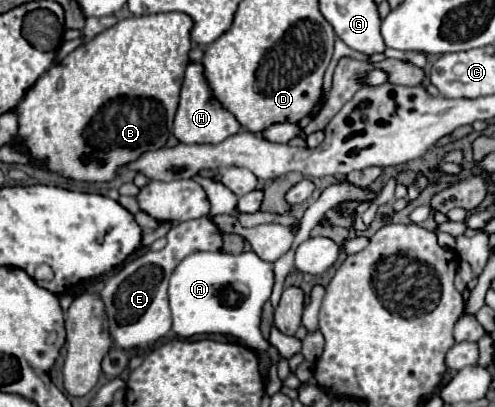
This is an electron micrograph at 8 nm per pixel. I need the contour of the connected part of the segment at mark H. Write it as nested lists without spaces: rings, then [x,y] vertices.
[[[189,64],[185,70],[185,80],[181,88],[181,100],[175,114],[173,134],[183,144],[219,144],[221,140],[237,134],[241,124],[235,120],[231,112],[227,112],[217,100],[213,100],[211,90],[203,76],[201,64]]]

